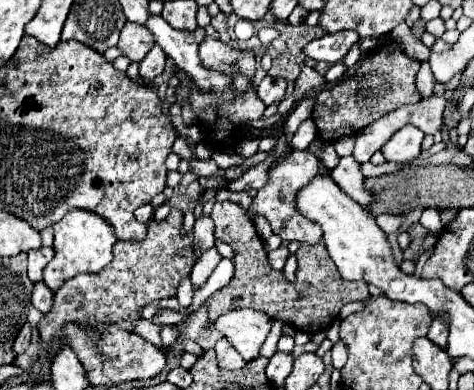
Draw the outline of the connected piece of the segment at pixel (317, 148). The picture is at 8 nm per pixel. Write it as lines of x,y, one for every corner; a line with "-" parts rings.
315,139
307,149
313,151
313,155
317,155
317,159
319,159
327,169
333,169
333,167
337,165
337,161
339,161
339,157
337,157
337,153
335,153
335,149
333,149
331,143
321,143
321,141

